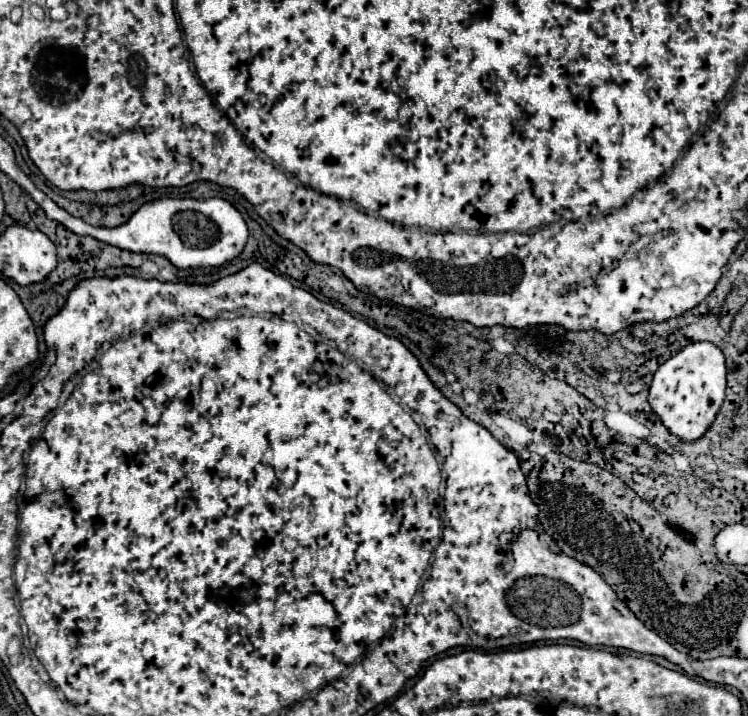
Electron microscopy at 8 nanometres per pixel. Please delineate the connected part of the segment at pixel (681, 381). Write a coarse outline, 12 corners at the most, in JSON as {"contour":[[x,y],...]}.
{"contour":[[692,343],[658,367],[648,401],[680,441],[702,439],[726,363]]}

